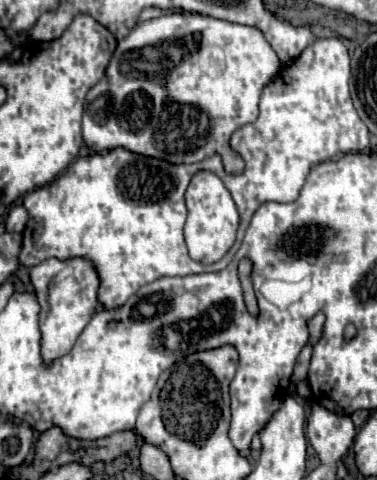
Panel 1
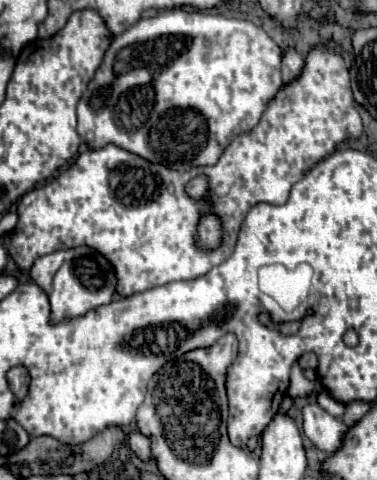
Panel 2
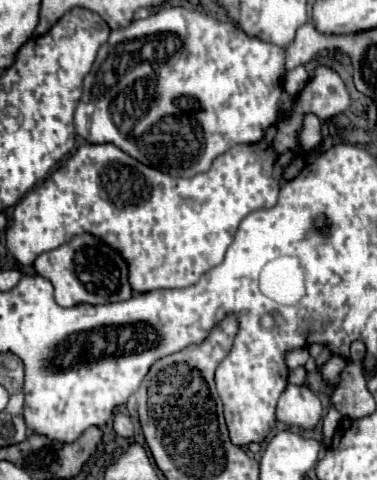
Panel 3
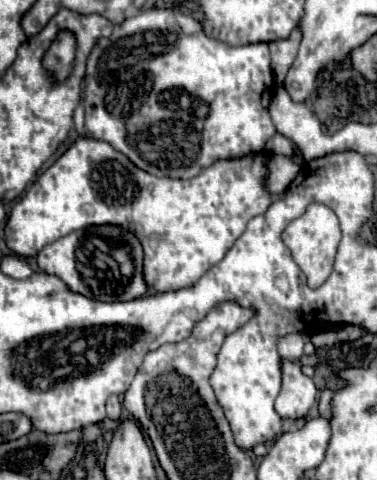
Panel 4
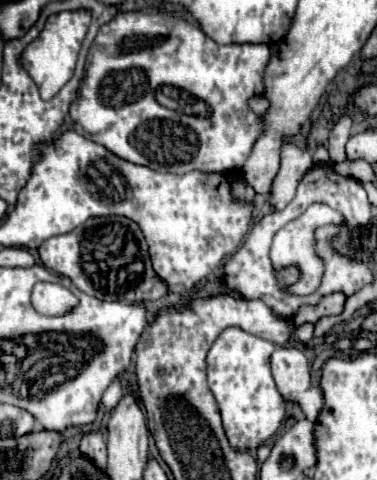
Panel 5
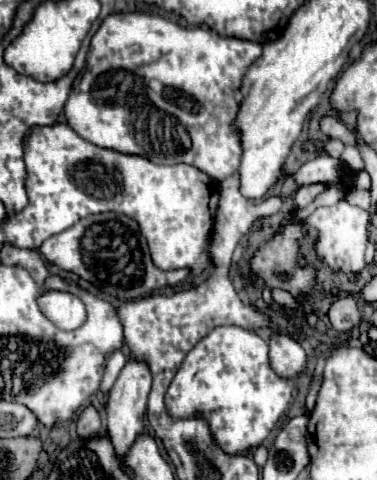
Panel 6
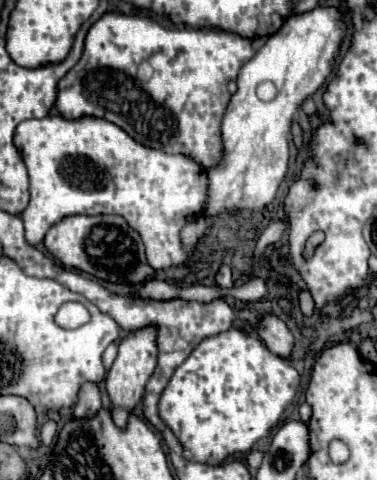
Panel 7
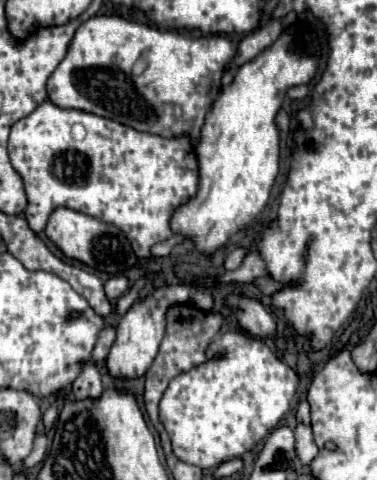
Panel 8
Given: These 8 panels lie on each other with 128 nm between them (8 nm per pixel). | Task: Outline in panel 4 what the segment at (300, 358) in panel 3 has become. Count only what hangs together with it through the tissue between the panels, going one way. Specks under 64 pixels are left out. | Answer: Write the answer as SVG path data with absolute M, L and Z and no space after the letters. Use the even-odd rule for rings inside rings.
M296 332L296 334L288 334L288 336L282 336L278 340L278 346L280 346L280 356L282 358L288 358L288 360L300 360L302 356L302 348L304 344L310 340L310 336L306 332Z

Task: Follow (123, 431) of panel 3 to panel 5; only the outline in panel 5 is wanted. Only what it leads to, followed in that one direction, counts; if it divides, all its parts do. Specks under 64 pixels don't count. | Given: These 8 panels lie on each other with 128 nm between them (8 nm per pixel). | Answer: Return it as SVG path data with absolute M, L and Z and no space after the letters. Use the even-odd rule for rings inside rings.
M124 374L116 376L116 380L112 380L112 384L106 388L106 392L104 392L104 396L102 396L102 404L104 404L108 410L112 410L112 408L118 404L118 400L122 398L122 376L124 376Z

